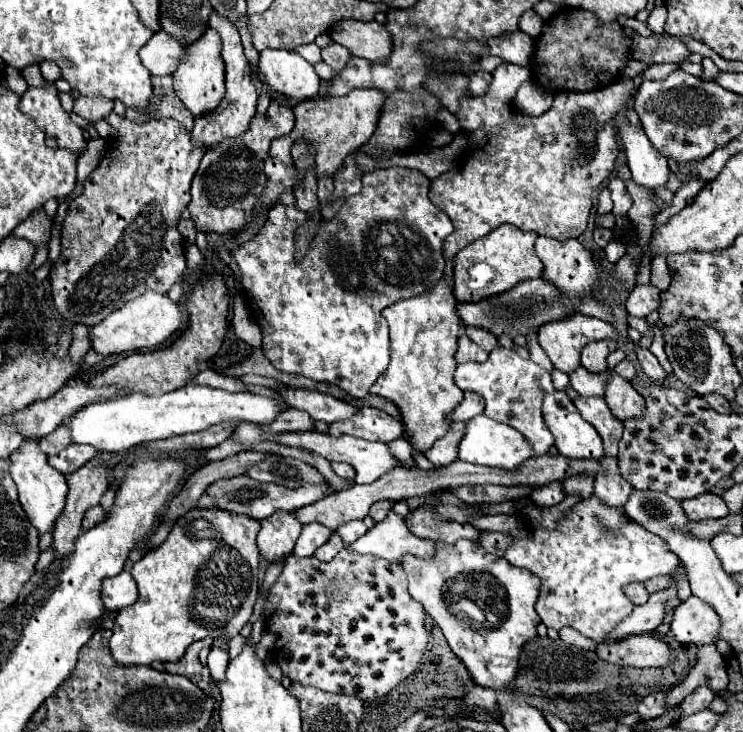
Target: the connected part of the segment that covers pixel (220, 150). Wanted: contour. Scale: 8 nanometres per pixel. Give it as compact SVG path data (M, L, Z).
M271 102L265 114L255 114L251 118L249 130L241 138L225 140L223 144L205 152L201 166L191 182L191 202L187 206L199 232L227 234L245 226L255 200L265 188L267 178L263 176L263 160L269 154L269 146L275 138L289 134L289 130L293 130L293 122L295 116L291 108L281 106L279 102Z

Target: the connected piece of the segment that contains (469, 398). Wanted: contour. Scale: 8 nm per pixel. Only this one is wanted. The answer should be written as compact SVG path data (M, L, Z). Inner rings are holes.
M465 392L463 402L453 410L453 420L455 422L459 422L459 420L467 422L473 416L483 414L483 408L485 408L485 402L483 402L483 398L477 392Z

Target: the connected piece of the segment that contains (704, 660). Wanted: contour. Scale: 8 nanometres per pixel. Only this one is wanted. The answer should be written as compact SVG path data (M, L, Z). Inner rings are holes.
M715 644L709 646L699 646L697 648L697 662L695 666L689 670L687 678L677 684L675 688L671 688L667 692L667 710L675 708L677 704L683 702L683 698L687 694L691 694L697 686L701 684L709 684L715 692L725 690L727 688L727 670L725 670L725 660L723 656L717 652Z

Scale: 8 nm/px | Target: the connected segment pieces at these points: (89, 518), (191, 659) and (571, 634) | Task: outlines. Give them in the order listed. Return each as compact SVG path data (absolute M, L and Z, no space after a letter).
M93 506L93 508L89 508L89 510L85 512L85 518L83 518L83 530L89 530L89 528L97 526L99 522L105 520L105 516L107 516L107 514L103 512L101 506Z
M203 638L203 640L197 640L193 642L193 646L189 646L189 650L185 652L185 656L179 660L179 662L167 662L165 664L165 672L171 672L171 674L181 674L185 678L189 678L193 684L201 686L201 690L207 690L209 692L209 670L207 666L203 666L197 658L199 650L205 648L205 646L211 646L213 644L213 638Z
M561 628L561 630L559 630L559 638L561 638L563 642L573 644L573 646L579 646L579 648L589 648L589 650L593 650L593 648L597 646L597 642L593 642L593 640L585 638L585 636L581 636L581 634L579 634L577 630L573 630L573 628Z

